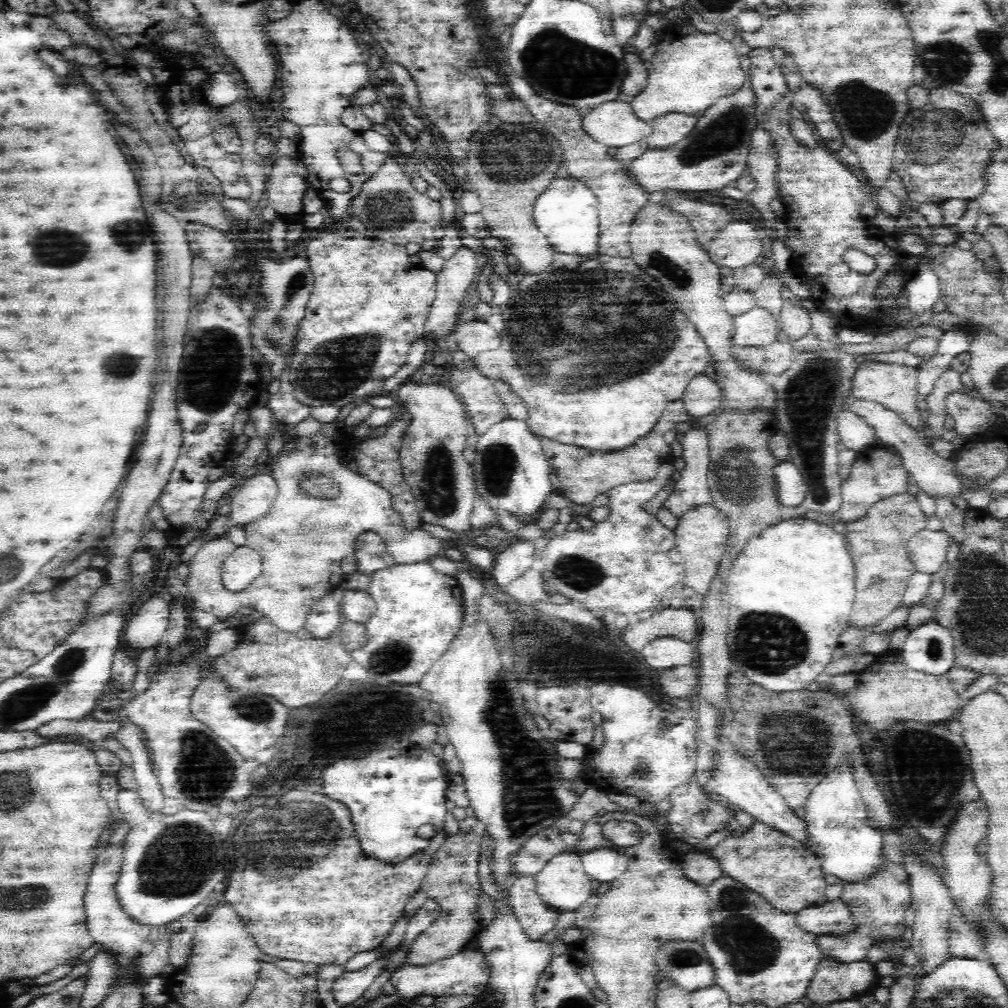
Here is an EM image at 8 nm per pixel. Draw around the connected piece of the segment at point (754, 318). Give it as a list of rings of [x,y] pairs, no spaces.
[[[752,308],[746,314],[738,314],[732,318],[734,322],[734,336],[732,348],[768,348],[772,342],[778,340],[778,330],[782,324],[774,320],[774,316],[766,308]]]

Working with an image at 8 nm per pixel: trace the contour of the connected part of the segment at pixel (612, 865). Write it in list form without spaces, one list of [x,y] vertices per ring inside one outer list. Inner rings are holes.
[[[608,846],[590,848],[590,850],[572,850],[572,852],[580,856],[586,876],[598,880],[598,884],[614,882],[626,872],[628,866],[628,858]]]

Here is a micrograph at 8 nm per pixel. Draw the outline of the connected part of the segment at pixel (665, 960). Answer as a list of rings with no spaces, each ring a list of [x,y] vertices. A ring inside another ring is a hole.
[[[666,942],[656,954],[660,976],[688,992],[698,992],[716,984],[716,970],[700,942]]]

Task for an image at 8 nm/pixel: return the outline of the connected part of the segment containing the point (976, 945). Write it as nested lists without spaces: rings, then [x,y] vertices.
[[[960,914],[950,918],[950,928],[946,930],[950,936],[950,956],[952,958],[968,958],[968,960],[984,960],[984,944],[980,936],[964,922]]]

